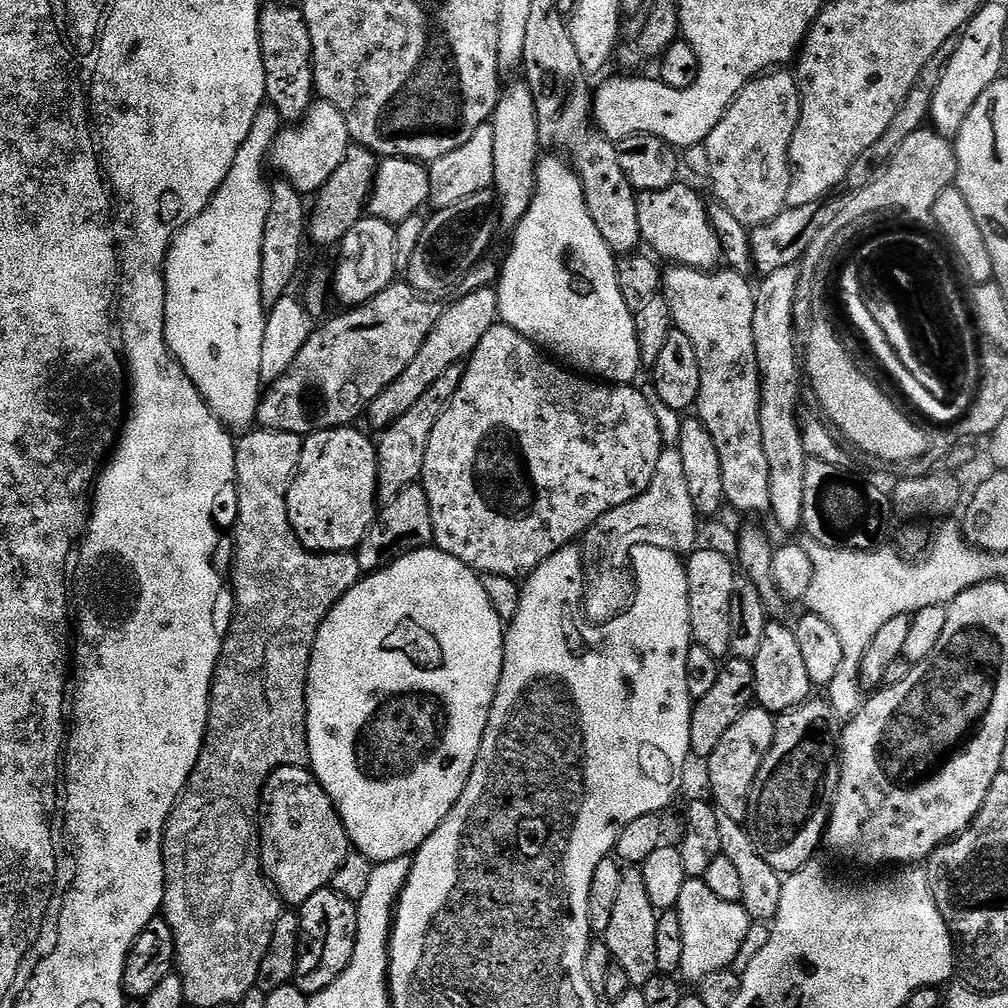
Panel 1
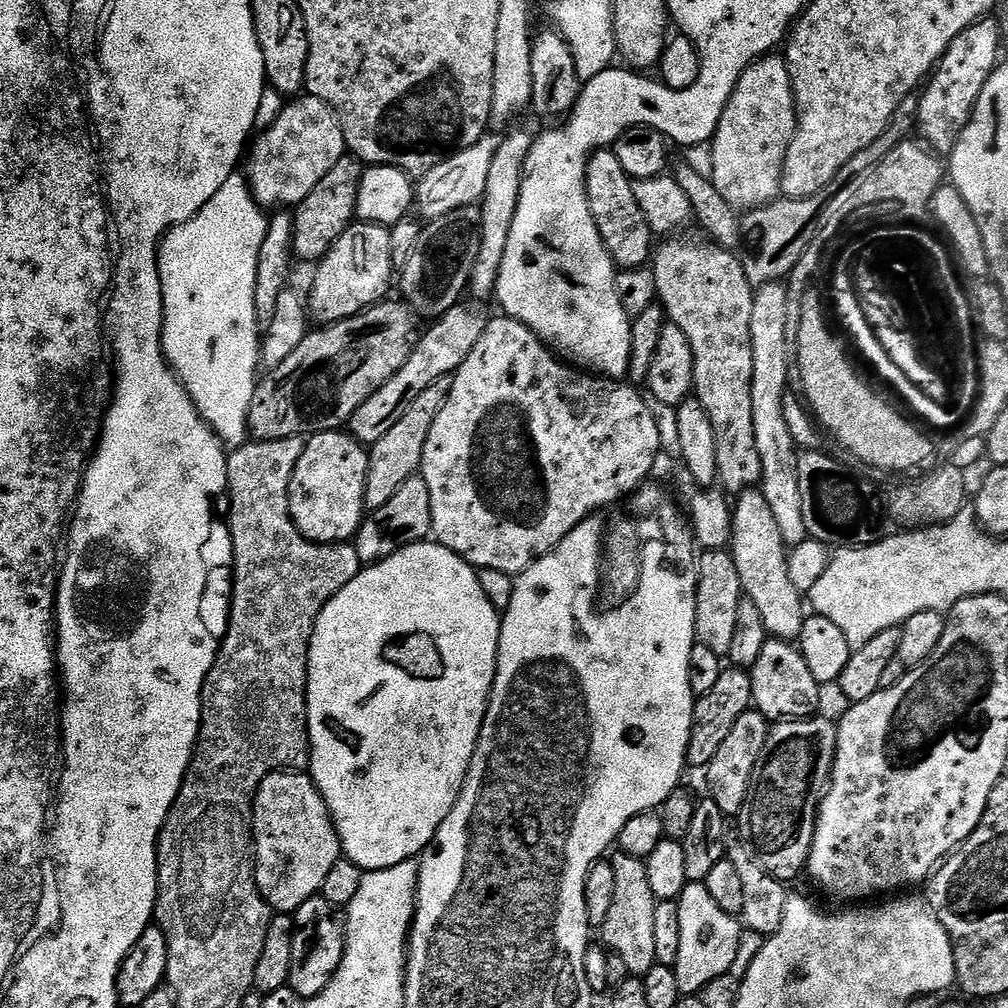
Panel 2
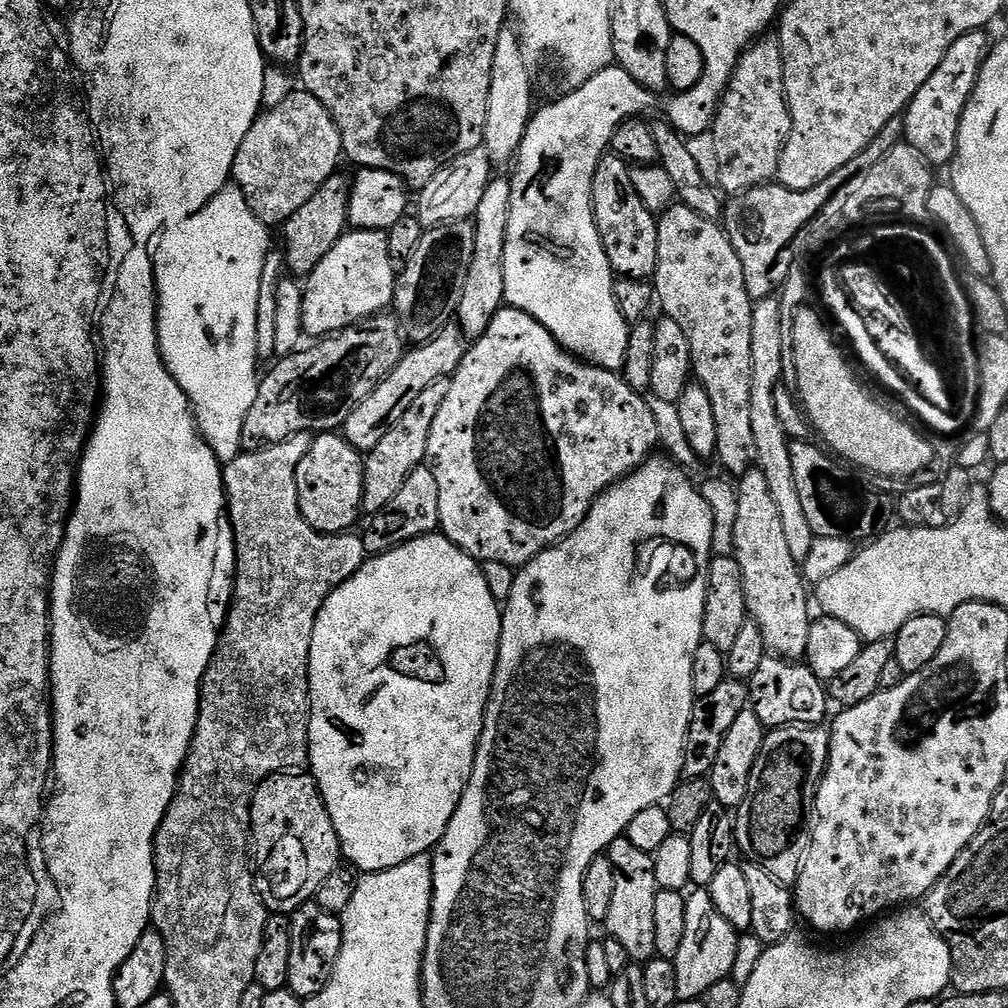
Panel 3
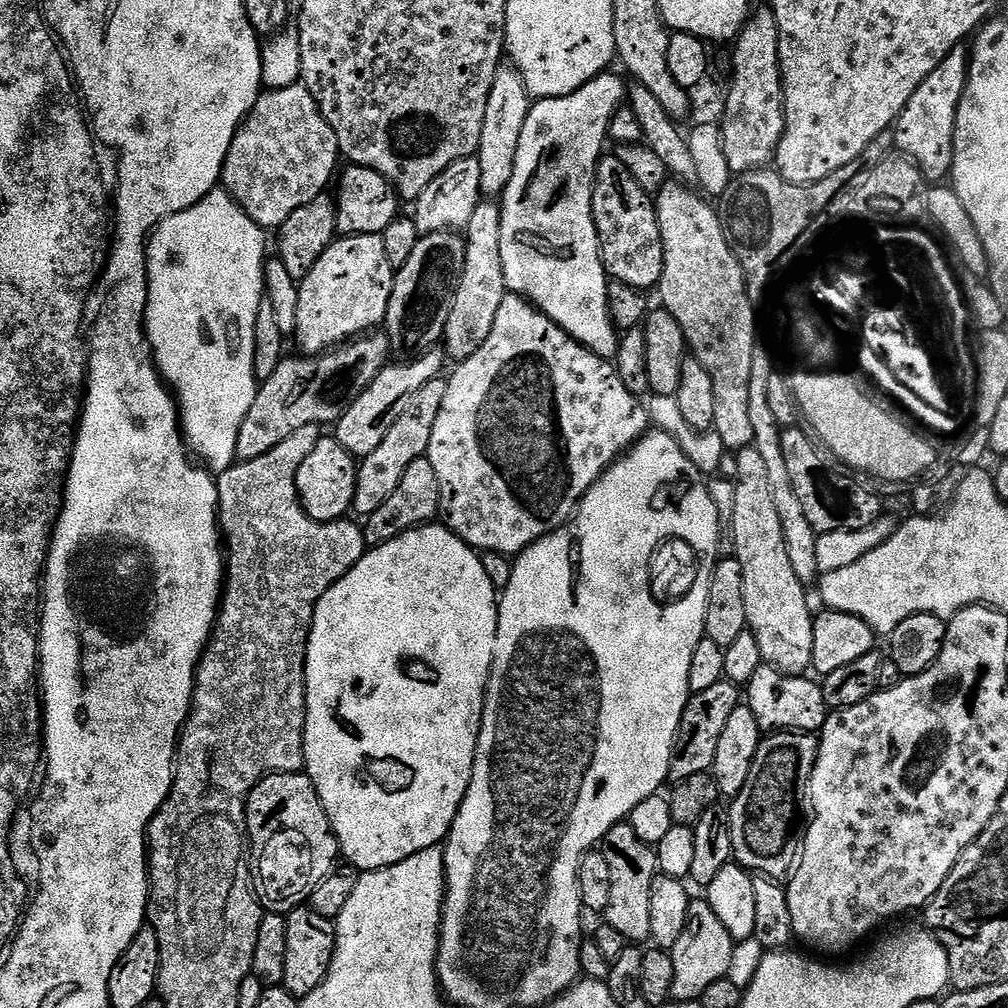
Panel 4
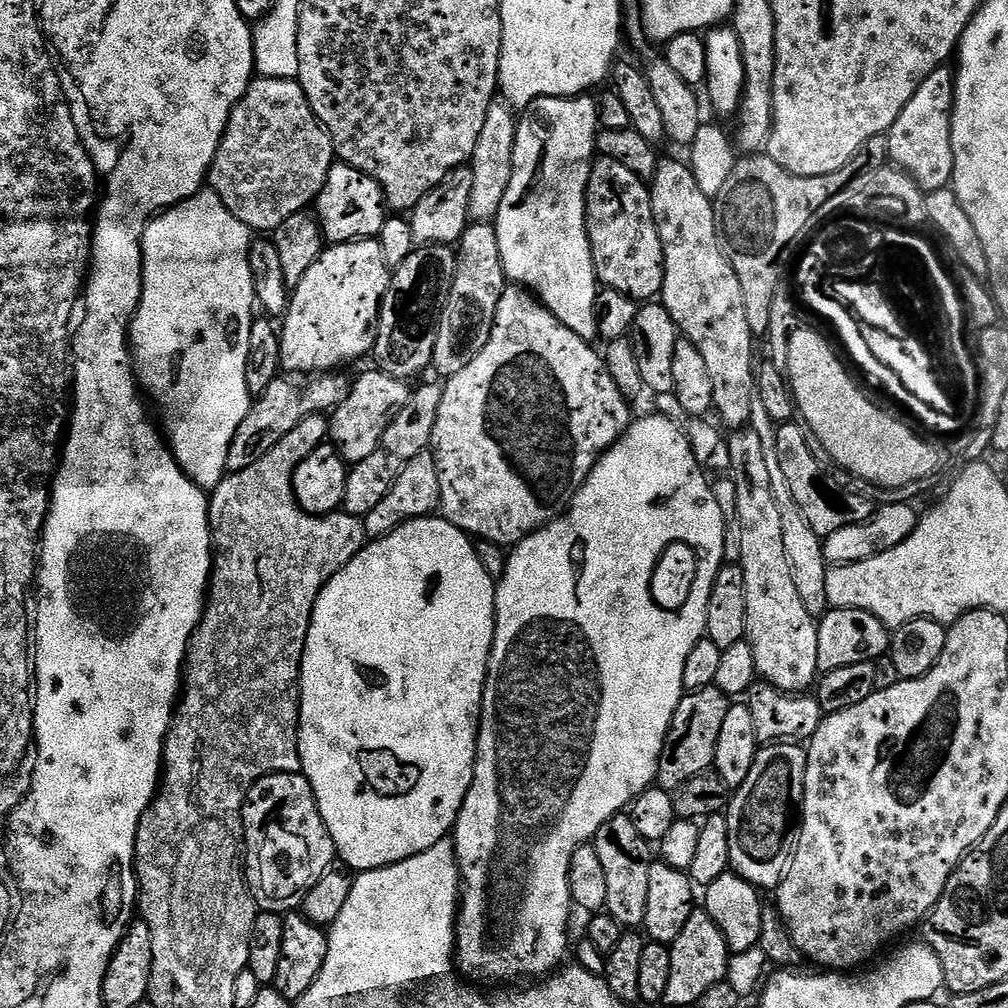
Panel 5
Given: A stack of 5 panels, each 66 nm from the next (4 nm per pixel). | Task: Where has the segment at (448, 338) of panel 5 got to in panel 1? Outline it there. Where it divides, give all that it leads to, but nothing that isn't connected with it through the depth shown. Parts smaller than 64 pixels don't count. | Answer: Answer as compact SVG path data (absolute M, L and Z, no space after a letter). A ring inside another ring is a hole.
M522 78L505 87L491 118L494 130L494 178L492 183L498 201L498 224L501 229L515 229L522 222L536 193L536 165L542 159L542 145L538 138L538 114L534 94Z

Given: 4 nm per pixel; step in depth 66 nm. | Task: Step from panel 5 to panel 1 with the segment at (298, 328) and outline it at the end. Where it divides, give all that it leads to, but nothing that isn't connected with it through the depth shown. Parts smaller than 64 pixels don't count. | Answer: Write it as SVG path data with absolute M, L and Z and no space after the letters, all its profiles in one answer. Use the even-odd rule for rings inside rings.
M368 214L347 232L338 245L340 261L336 264L334 296L344 306L359 306L386 290L397 279L396 225Z

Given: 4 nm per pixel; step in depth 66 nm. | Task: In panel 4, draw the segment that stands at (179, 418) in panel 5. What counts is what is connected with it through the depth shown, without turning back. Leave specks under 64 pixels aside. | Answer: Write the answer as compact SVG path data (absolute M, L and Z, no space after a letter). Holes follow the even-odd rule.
M217 186L210 194L206 194L206 198L202 198L202 202L198 202L194 206L190 206L170 218L166 218L161 224L156 225L154 231L149 235L146 245L146 255L148 257L148 305L146 306L146 314L144 315L144 332L148 335L149 346L152 347L152 359L156 365L156 371L160 373L164 383L168 385L178 405L180 427L185 445L189 453L213 474L222 473L237 463L236 447L238 446L238 430L242 430L242 422L246 418L246 414L250 414L250 406L254 406L254 398L256 397L258 381L254 374L254 318L258 318L258 306L266 299L266 293L264 291L264 266L266 263L266 255L264 256L264 236L266 236L265 229L260 228L258 222L254 222L254 218L250 218L250 214L246 214L246 210L242 210L242 206L238 206L238 202L234 202L234 198L229 192L225 192L223 187Z

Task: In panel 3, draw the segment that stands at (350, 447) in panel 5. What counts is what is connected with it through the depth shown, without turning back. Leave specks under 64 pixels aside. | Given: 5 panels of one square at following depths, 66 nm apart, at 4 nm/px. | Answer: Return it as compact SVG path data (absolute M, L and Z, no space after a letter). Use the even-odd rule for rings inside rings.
M456 322L446 325L437 336L430 338L430 342L409 347L392 373L380 380L375 390L366 394L358 406L354 406L342 429L344 439L362 454L374 450L374 446L382 442L382 437L394 427L398 418L402 418L403 412L414 403L418 394L422 394L422 390L438 382L438 378L451 378L456 373L469 347L469 341L465 340L459 323Z

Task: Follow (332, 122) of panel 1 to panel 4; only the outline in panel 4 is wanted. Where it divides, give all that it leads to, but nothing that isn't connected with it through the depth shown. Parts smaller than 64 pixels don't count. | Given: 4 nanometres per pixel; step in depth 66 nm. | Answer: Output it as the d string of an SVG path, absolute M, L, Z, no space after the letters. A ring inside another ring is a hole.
M303 84L285 88L270 88L261 91L260 97L256 100L256 105L248 112L248 117L240 123L240 128L234 134L234 142L230 146L230 154L226 154L224 163L224 174L222 177L222 187L225 192L229 192L258 222L258 226L265 230L278 230L298 210L298 206L306 206L314 198L325 195L328 183L333 183L337 175L336 160L341 159L338 138L334 138L334 130L322 118L310 90L306 90Z

